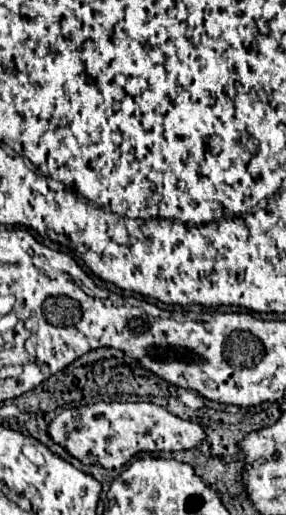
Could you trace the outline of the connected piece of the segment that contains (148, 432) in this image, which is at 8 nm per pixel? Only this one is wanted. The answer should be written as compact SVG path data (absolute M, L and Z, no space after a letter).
M96 402L80 408L74 406L56 414L48 424L48 434L82 464L108 470L124 466L138 452L188 450L204 438L204 430L198 424L182 420L152 402Z

